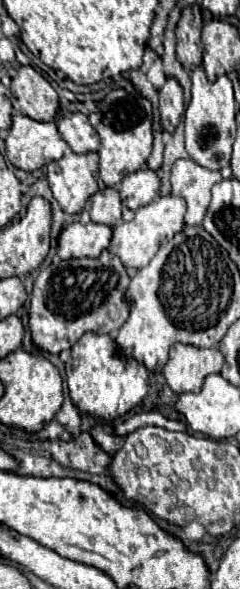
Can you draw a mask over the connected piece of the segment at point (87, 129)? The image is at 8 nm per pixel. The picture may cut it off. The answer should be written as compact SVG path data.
M71 113L69 117L59 119L57 129L75 153L95 153L99 149L99 135L83 113Z

